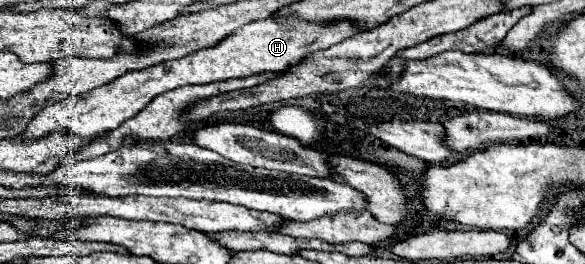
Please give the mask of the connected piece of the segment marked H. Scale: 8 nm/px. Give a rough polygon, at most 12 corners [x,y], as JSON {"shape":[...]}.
{"shape":[[258,20],[50,104],[20,136],[100,136],[188,84],[282,72],[358,30]]}

